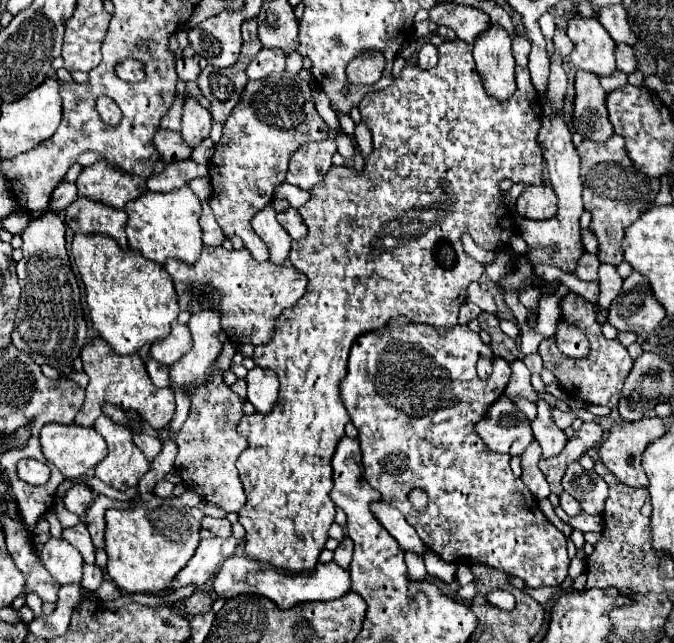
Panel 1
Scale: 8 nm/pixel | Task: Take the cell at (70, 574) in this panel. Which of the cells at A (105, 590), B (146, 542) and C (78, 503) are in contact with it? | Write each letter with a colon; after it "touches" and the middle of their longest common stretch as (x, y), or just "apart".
A: apart
B: apart
C: apart

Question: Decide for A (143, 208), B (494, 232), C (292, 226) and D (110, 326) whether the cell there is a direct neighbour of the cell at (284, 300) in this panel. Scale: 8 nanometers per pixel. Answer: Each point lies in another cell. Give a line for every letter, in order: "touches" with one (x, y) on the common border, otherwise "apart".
A: touches (186, 262)
B: touches (291, 306)
C: apart
D: touches (173, 286)

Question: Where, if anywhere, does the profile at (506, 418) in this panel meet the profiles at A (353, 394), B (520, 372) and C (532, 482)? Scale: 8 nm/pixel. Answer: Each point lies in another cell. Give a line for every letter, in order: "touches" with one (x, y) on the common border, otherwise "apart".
A: touches (479, 434)
B: touches (508, 397)
C: touches (527, 446)

